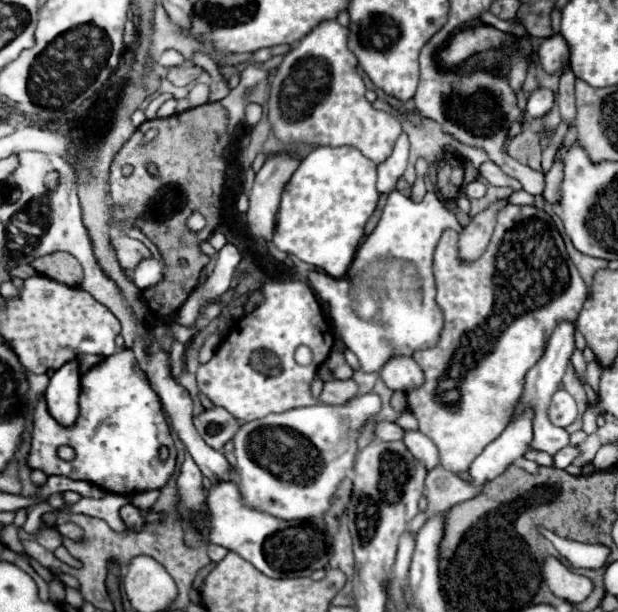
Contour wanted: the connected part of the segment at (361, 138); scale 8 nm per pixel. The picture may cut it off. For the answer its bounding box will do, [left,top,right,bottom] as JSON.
[269,20,401,164]

